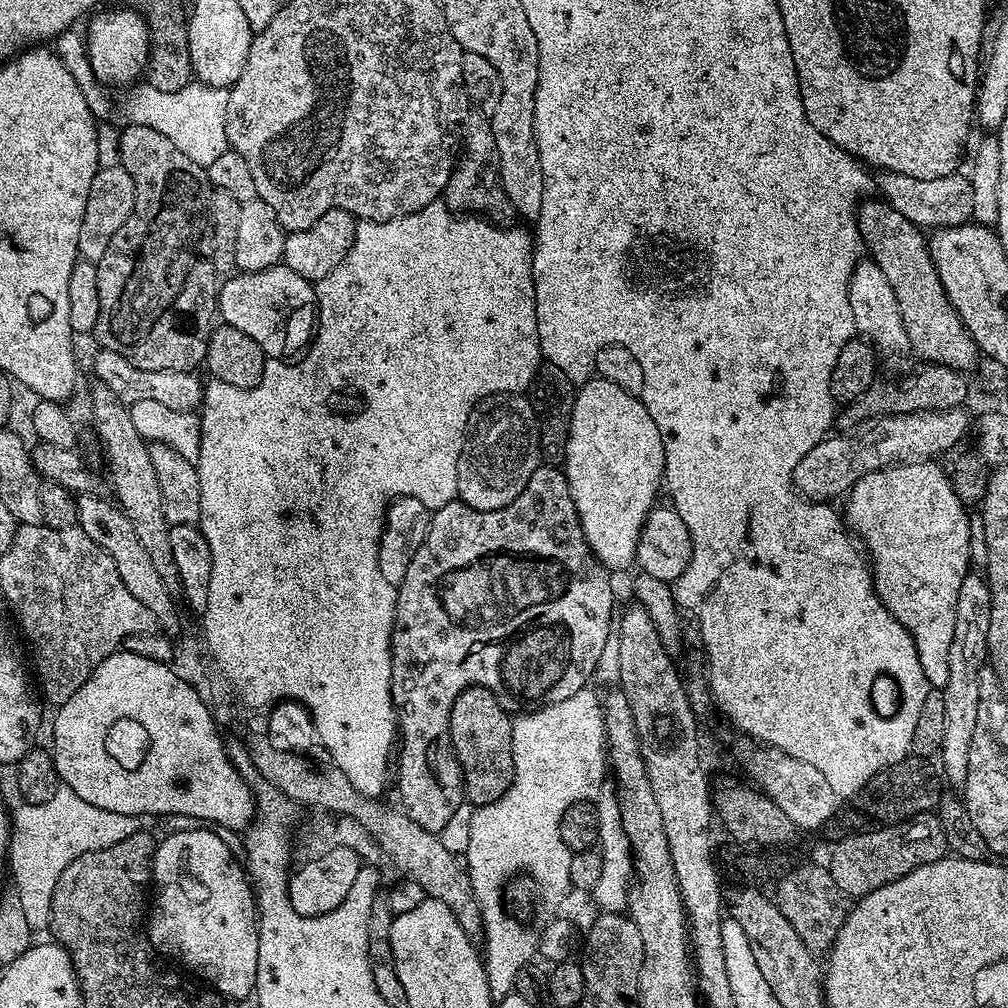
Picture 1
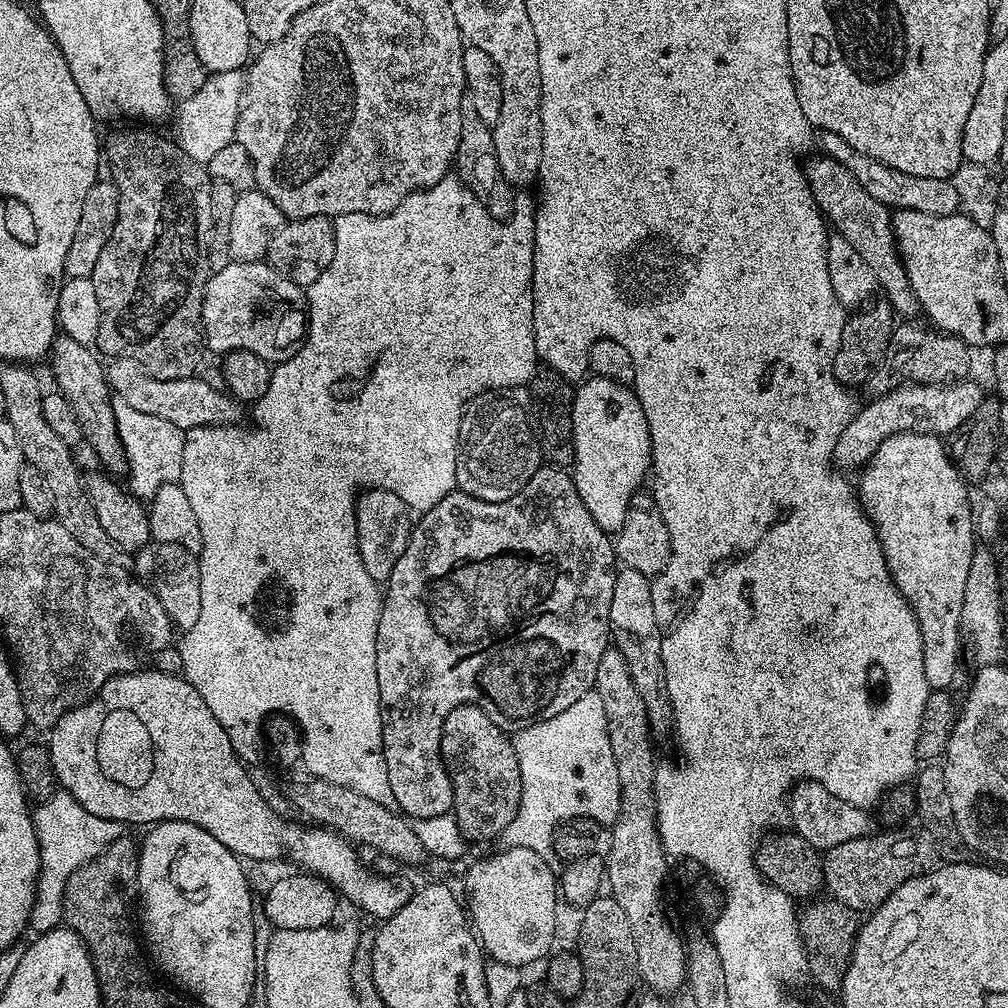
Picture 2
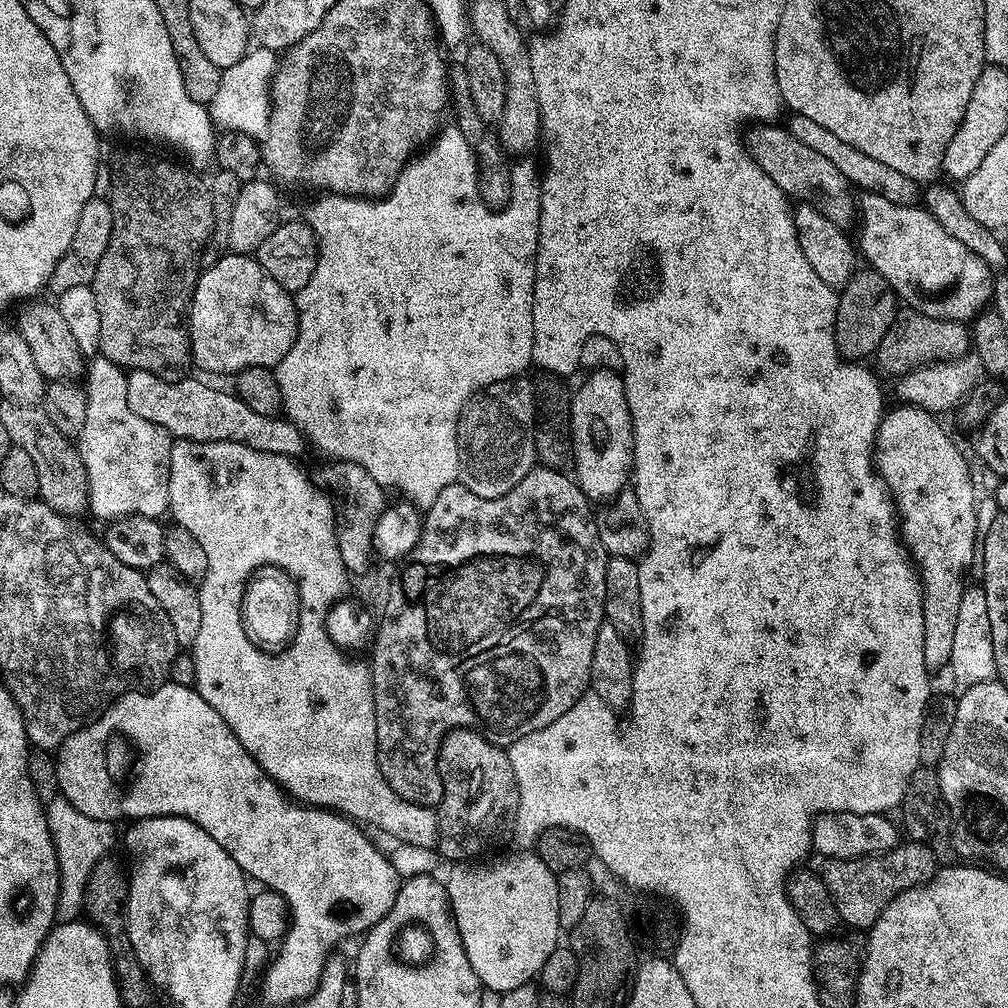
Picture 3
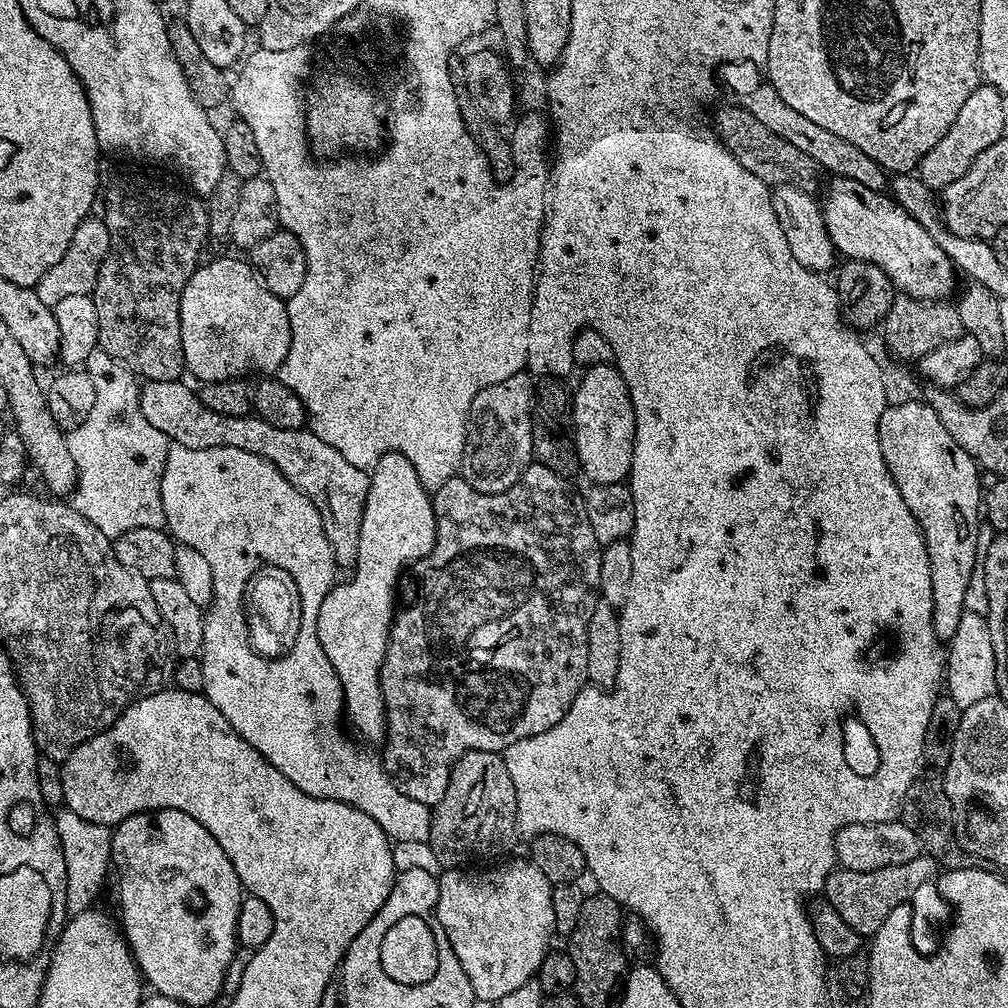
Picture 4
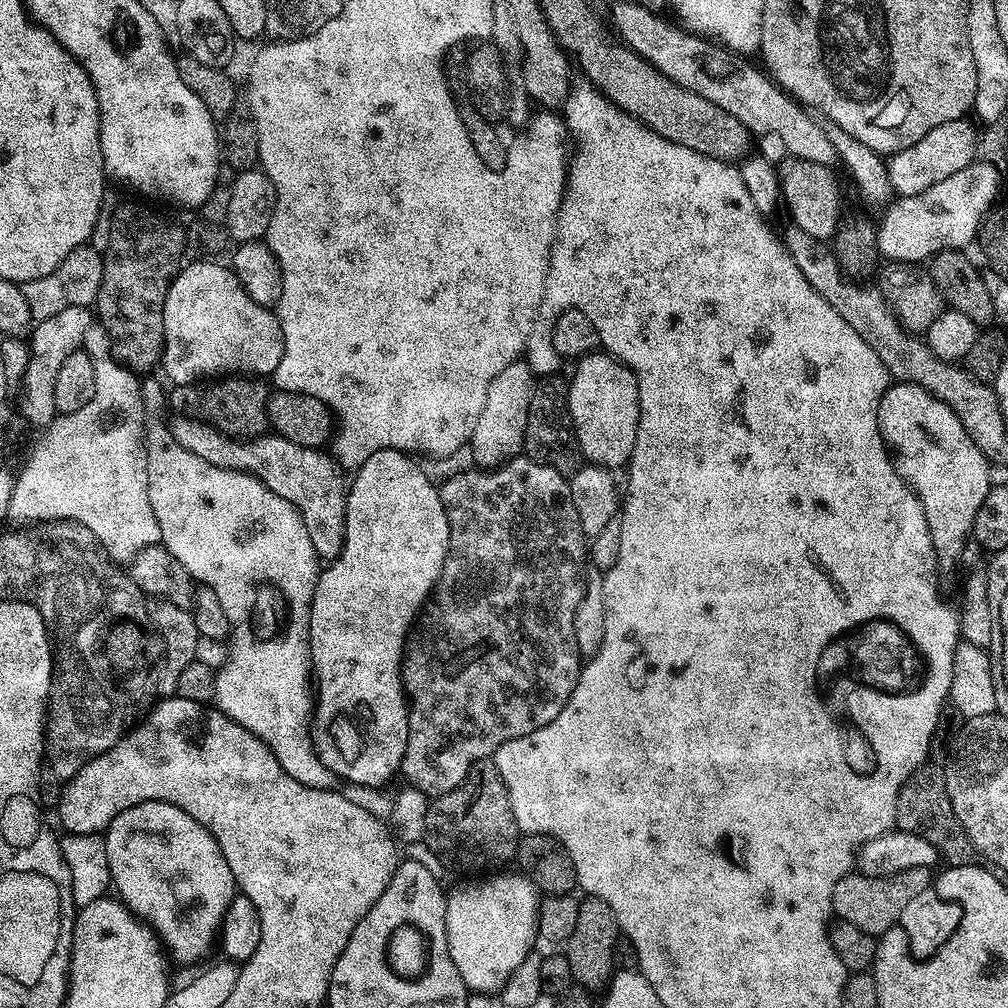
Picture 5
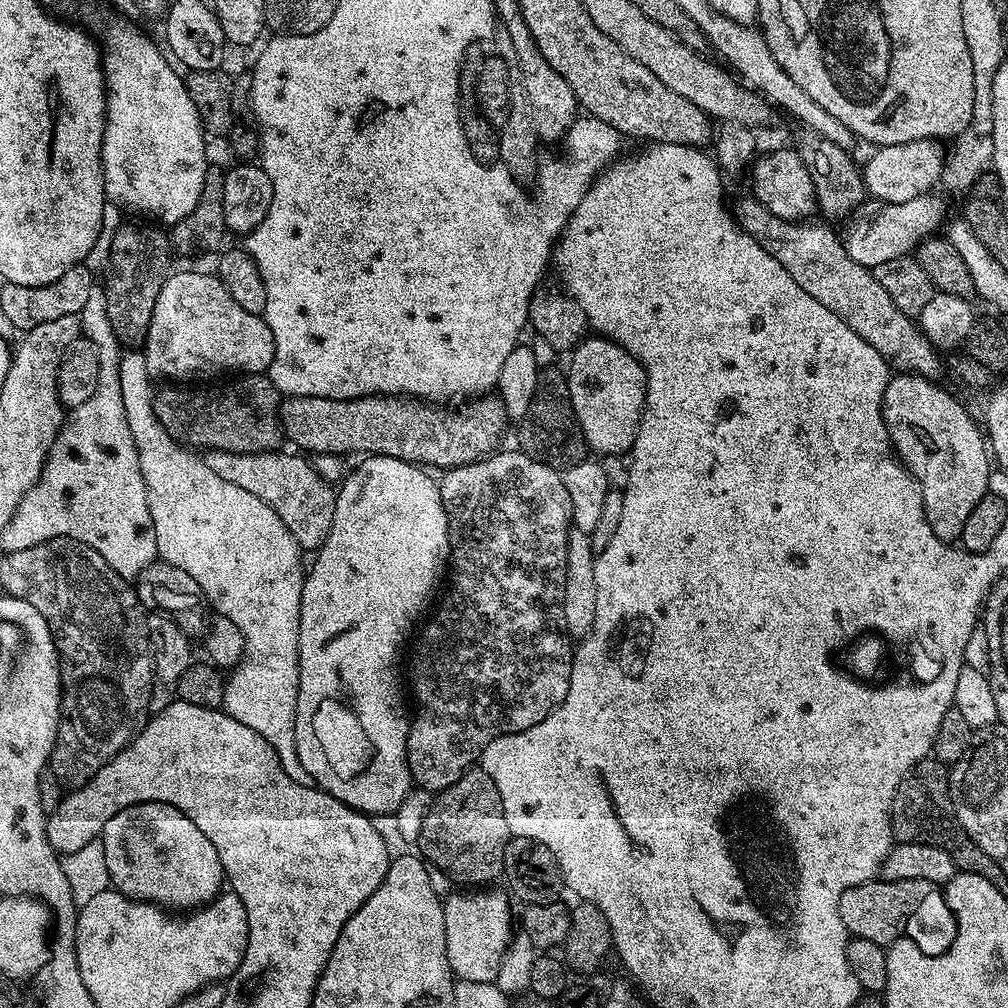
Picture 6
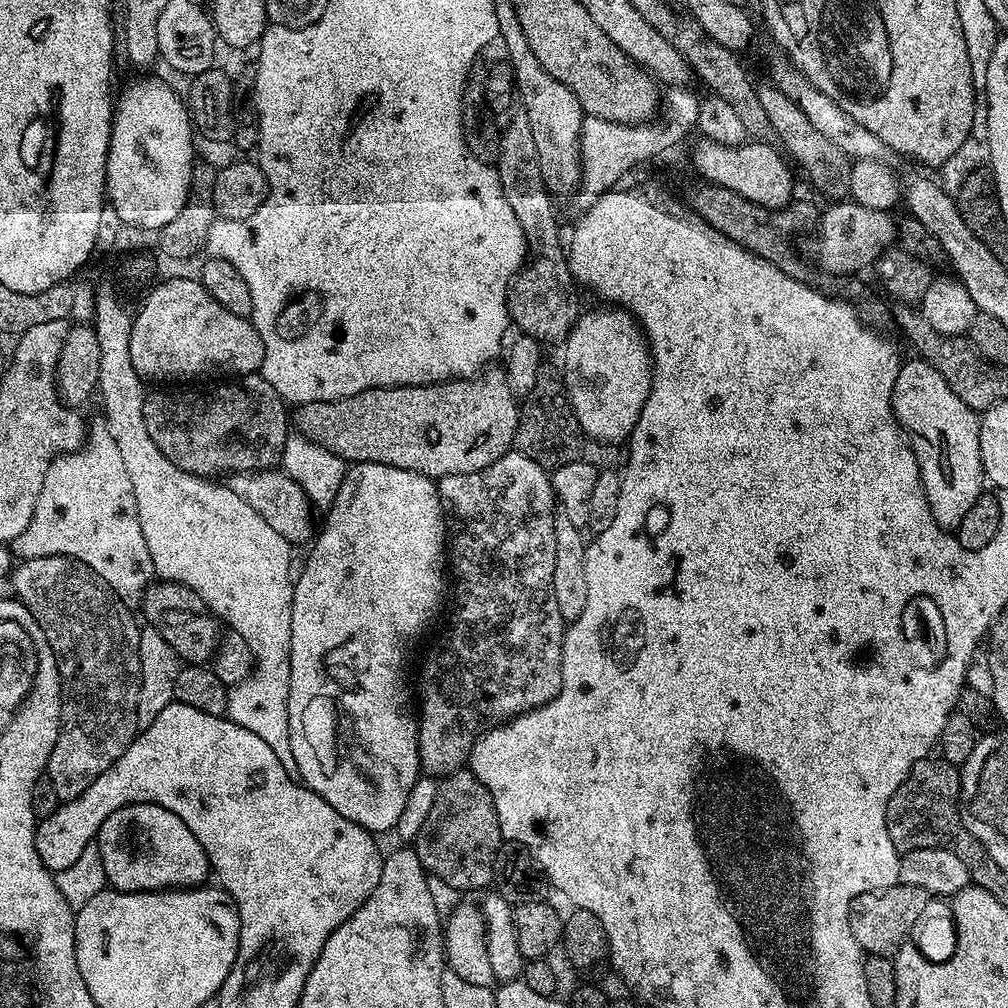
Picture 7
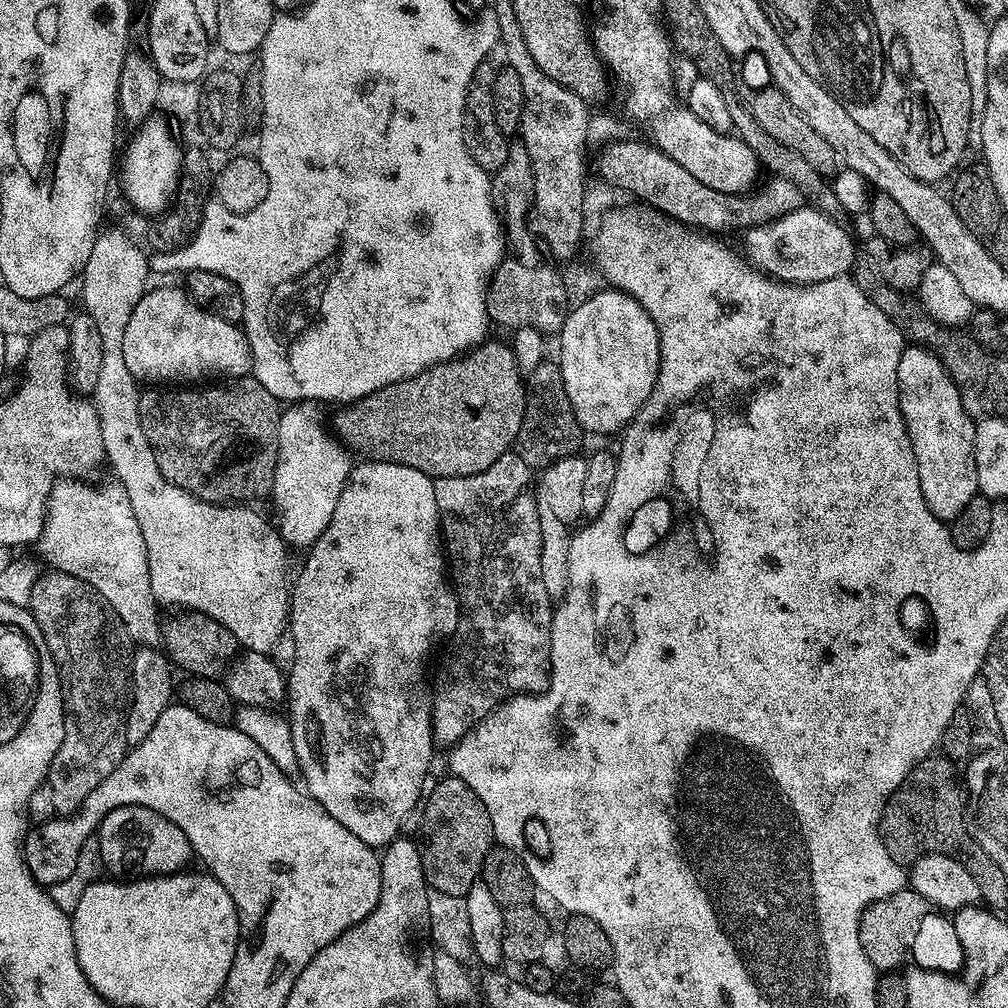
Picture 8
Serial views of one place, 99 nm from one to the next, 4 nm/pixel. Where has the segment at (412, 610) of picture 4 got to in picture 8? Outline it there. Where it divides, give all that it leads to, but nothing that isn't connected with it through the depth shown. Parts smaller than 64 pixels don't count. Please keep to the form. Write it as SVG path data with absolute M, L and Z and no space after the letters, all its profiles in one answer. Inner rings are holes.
M508 451L494 462L482 474L470 474L469 476L455 476L454 478L442 478L441 476L433 479L434 498L438 506L440 515L440 530L443 543L446 545L446 560L450 565L450 576L454 584L454 591L460 601L460 607L463 609L460 613L460 621L455 632L451 633L452 649L448 652L448 657L440 664L440 669L436 672L436 684L431 685L432 693L432 739L437 745L448 744L454 746L466 735L475 724L485 720L493 709L500 707L506 700L513 696L521 694L539 694L548 689L550 677L552 675L552 614L554 611L553 597L549 596L546 590L546 582L542 582L542 558L540 557L540 531L526 526L526 516L522 509L526 505L532 504L534 492L530 487L530 481L533 479L533 469L528 467L522 458L516 455L515 451Z

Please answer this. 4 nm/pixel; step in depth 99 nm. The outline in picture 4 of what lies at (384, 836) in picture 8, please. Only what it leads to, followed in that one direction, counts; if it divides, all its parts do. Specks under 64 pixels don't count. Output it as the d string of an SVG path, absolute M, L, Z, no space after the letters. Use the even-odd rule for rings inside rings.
M388 452L382 459L377 462L376 467L371 469L370 479L368 481L368 497L366 498L366 506L362 514L362 530L358 538L358 558L354 565L352 577L343 584L337 582L333 584L332 589L326 594L326 598L322 598L322 606L316 615L316 633L322 642L322 650L326 650L326 658L330 658L330 666L334 666L334 670L340 679L340 685L344 690L344 706L347 715L352 715L352 728L364 740L379 745L385 739L388 730L388 714L384 711L384 695L382 694L382 686L380 685L380 671L382 670L382 662L386 658L386 650L388 649L388 635L392 629L392 617L394 615L394 604L392 608L392 591L397 591L398 581L401 579L402 573L413 562L420 560L424 556L430 554L430 550L436 541L436 515L432 509L432 497L422 486L422 482L418 478L418 474L414 470L414 466L402 455L401 452Z

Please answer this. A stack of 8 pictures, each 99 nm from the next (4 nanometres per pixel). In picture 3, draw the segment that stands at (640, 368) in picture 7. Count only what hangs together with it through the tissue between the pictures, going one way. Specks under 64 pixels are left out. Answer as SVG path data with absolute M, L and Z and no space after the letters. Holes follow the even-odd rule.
M597 368L589 371L572 397L572 445L574 446L574 479L589 501L608 502L625 491L632 475L632 415L624 389L624 378L619 371Z

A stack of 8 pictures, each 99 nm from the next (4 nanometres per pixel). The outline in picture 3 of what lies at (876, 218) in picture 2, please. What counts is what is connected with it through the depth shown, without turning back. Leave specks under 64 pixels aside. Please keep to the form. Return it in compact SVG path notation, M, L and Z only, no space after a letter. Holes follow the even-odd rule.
M768 122L753 127L753 132L747 133L746 147L756 165L793 201L810 205L838 227L847 229L848 223L855 216L857 219L858 208L852 205L854 189L846 174L842 174L842 170L838 170L823 154L817 154L810 150L810 146L798 142L798 138L794 138L787 127L775 128L776 126L775 123Z

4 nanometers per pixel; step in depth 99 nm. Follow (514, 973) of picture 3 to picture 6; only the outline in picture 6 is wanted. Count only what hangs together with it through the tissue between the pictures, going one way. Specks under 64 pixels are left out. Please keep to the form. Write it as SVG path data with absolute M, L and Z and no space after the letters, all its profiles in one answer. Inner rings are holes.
M476 891L466 894L451 893L444 903L447 961L453 975L470 982L494 982L501 958L511 940L509 916L499 894L482 896Z

